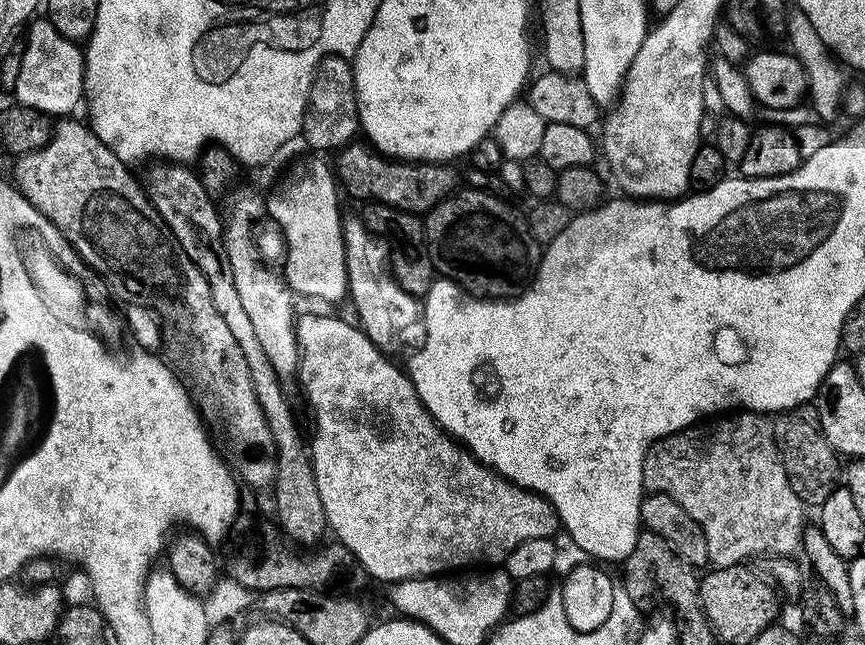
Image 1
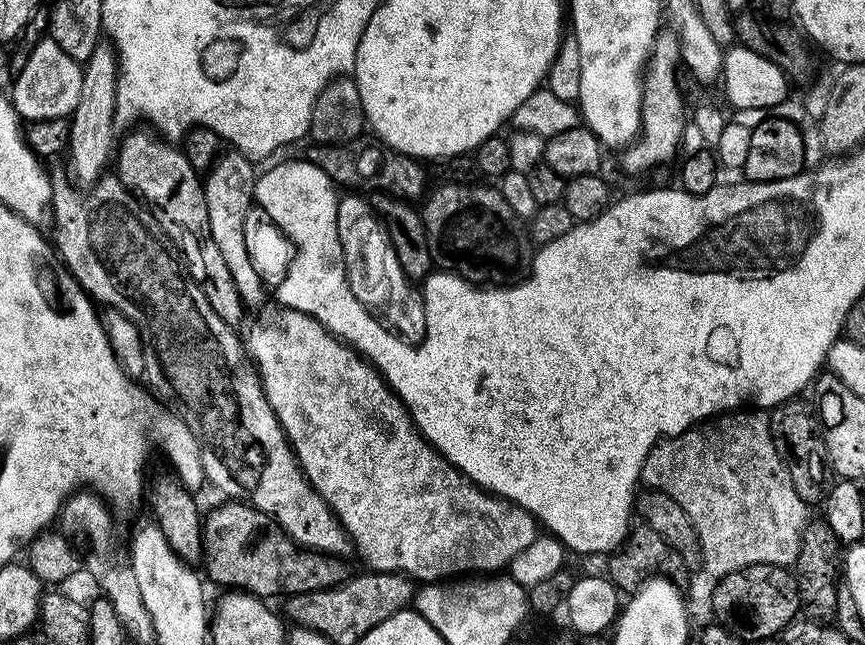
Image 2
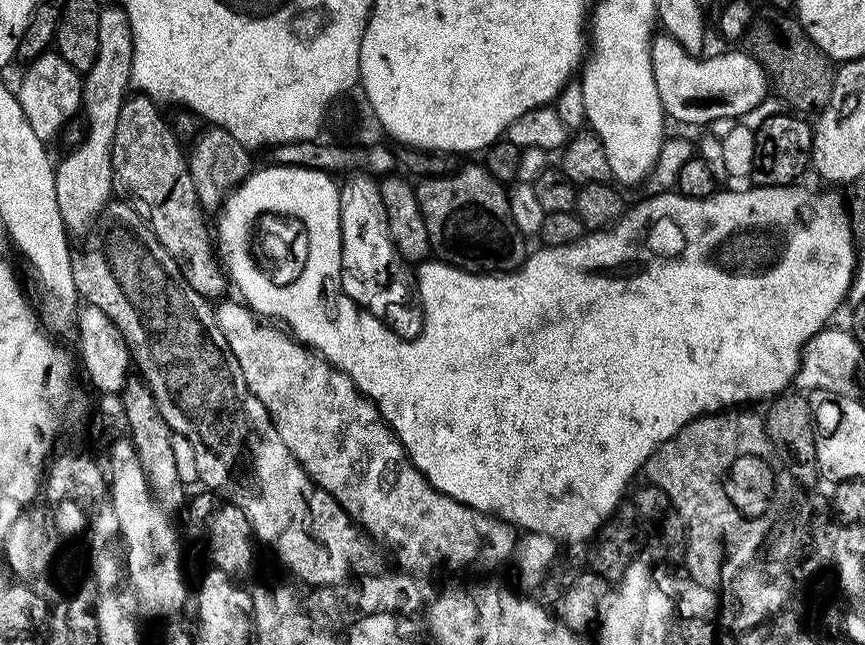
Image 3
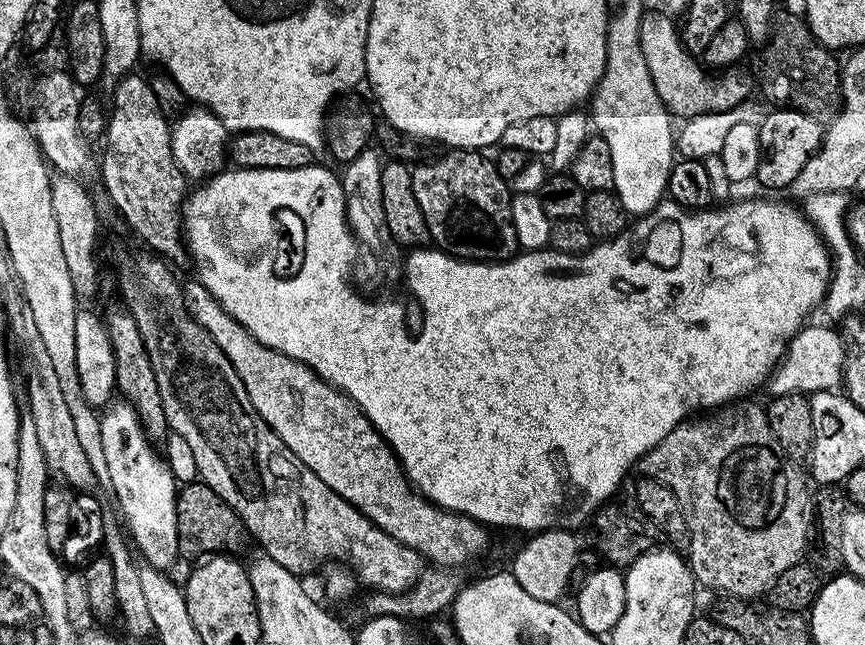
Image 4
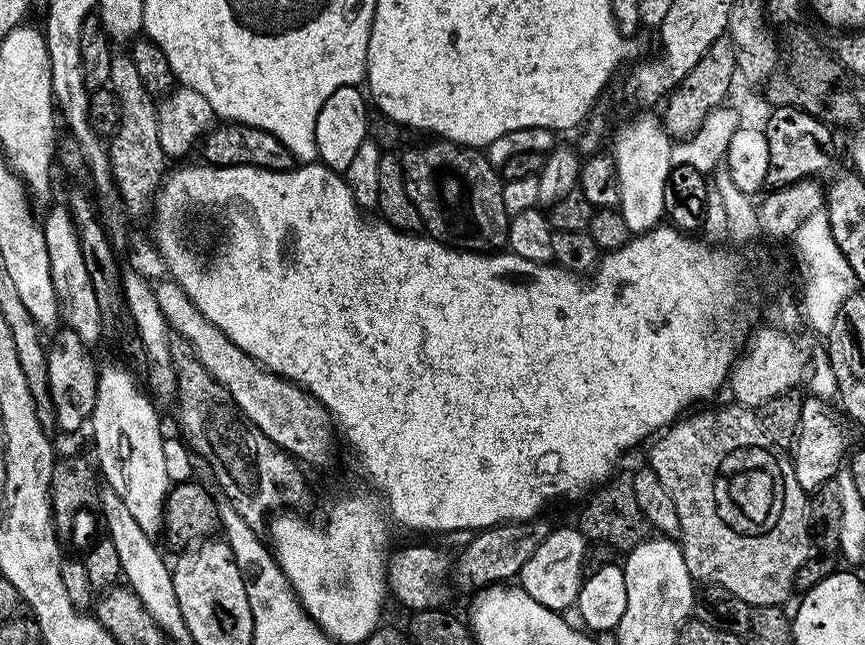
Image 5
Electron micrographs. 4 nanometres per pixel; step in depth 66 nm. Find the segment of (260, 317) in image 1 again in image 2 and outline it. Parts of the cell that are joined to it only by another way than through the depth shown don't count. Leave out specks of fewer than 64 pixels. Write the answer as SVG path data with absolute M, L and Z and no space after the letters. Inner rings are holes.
M224 150L217 155L216 161L208 169L202 180L206 209L210 220L210 231L215 245L218 246L219 253L226 260L226 265L229 266L230 272L234 276L238 294L244 304L248 306L262 303L264 291L266 291L265 283L260 280L258 272L254 270L254 266L251 265L251 260L247 256L243 233L246 214L254 206L257 179L257 165L249 157L243 156L241 152L235 150Z

